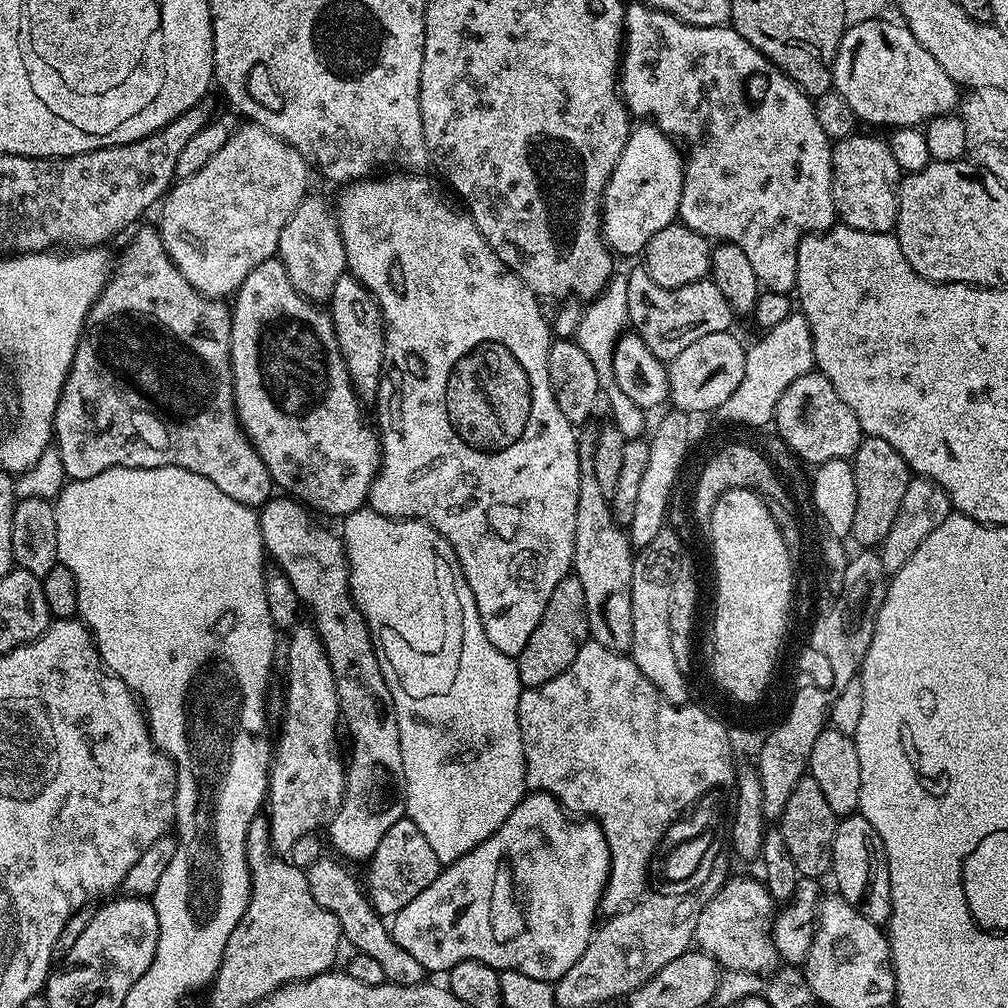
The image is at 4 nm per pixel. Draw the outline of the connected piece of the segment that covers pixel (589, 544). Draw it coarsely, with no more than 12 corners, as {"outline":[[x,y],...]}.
{"outline":[[597,433],[578,436],[572,567],[588,634],[627,653],[634,549],[594,478]]}

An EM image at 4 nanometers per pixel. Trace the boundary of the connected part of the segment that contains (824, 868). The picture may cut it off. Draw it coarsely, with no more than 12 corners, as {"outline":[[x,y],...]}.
{"outline":[[805,774],[778,821],[801,877],[831,873],[838,817]]}

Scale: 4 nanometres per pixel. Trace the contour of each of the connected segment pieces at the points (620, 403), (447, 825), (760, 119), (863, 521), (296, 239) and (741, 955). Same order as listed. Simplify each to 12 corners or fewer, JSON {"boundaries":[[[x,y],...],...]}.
{"boundaries":[[[627,277],[581,313],[574,339],[589,355],[625,439],[643,435],[645,413],[620,390],[613,350],[628,324]],[[343,517],[407,819],[447,866],[526,795],[522,681],[450,542]],[[629,3],[679,223],[791,293],[838,217],[816,105],[730,26]],[[881,436],[850,463],[851,539],[872,550],[890,534],[914,476]],[[305,195],[276,247],[290,282],[332,299],[348,259],[333,205]],[[733,875],[698,918],[721,969],[771,973],[774,901]]]}

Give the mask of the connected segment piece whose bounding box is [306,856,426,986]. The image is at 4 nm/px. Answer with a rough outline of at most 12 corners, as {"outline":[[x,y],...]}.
{"outline":[[341,861],[306,870],[314,902],[340,935],[382,966],[387,983],[425,983],[385,917]]}

